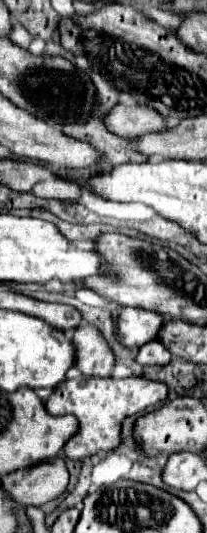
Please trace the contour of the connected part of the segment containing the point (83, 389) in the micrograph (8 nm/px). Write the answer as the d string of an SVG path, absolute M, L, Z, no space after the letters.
M75 378L61 382L53 396L45 402L49 414L73 414L79 420L79 432L65 444L65 454L71 460L83 460L97 452L111 452L121 444L121 424L127 416L143 412L149 406L163 402L169 394L165 382L149 378Z

